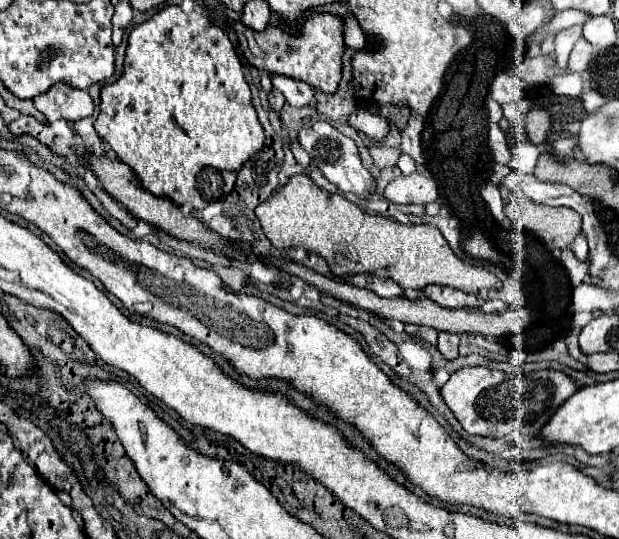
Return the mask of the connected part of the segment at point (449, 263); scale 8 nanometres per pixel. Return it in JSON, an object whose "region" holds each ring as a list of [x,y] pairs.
{"region":[[[308,174],[292,176],[256,210],[262,232],[276,248],[300,246],[326,258],[336,276],[372,272],[398,280],[402,288],[424,288],[428,284],[452,286],[462,292],[500,290],[502,282],[488,270],[462,262],[440,230],[432,224],[400,224],[392,218],[364,212],[340,194],[330,194],[314,184]]]}

